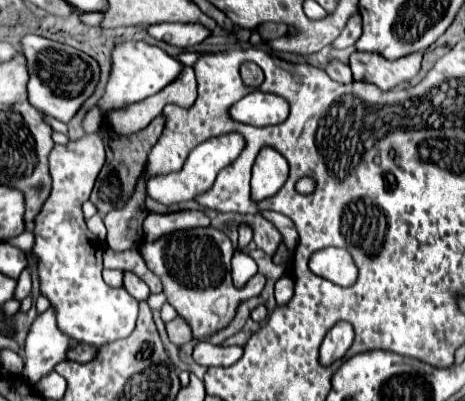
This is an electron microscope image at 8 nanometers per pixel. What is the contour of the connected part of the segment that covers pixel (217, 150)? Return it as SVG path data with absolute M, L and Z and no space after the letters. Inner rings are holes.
M224 134L220 138L210 138L208 142L200 144L190 158L184 162L182 170L176 174L166 174L166 176L152 176L146 180L146 190L148 194L162 202L162 204L176 204L176 202L184 202L184 200L194 200L196 196L204 194L206 190L210 190L212 182L216 180L216 174L230 164L232 160L236 160L236 156L242 152L244 148L244 140L238 138L238 134Z

